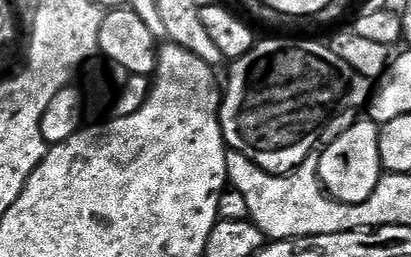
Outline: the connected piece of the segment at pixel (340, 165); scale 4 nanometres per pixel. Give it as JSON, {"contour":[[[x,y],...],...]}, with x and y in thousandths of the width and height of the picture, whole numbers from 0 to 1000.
{"contour":[[[903,463],[866,471],[837,502],[779,595],[779,716],[800,767],[832,790],[881,790],[910,759],[929,685],[920,541],[925,490]]]}

